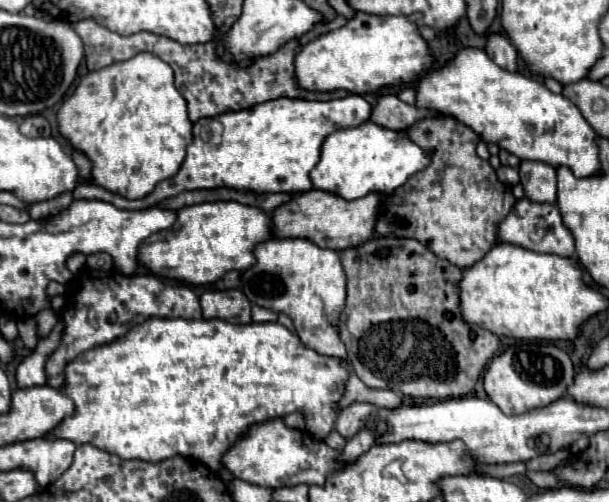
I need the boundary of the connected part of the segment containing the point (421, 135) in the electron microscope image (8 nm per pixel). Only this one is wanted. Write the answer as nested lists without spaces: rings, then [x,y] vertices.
[[[435,116],[425,118],[411,126],[407,130],[407,136],[417,142],[421,148],[425,148],[427,154],[431,154],[431,164],[421,170],[417,180],[409,178],[403,186],[399,186],[393,194],[381,200],[379,214],[375,222],[375,234],[377,236],[397,236],[397,238],[415,238],[423,242],[433,254],[439,258],[447,258],[451,264],[459,268],[469,268],[477,260],[485,256],[495,244],[497,244],[497,224],[503,220],[503,216],[509,214],[509,210],[515,204],[515,198],[511,194],[511,188],[501,184],[495,176],[495,170],[489,166],[487,160],[481,160],[475,154],[475,142],[479,142],[479,136],[475,140],[475,132],[463,124],[459,124],[451,116]]]

